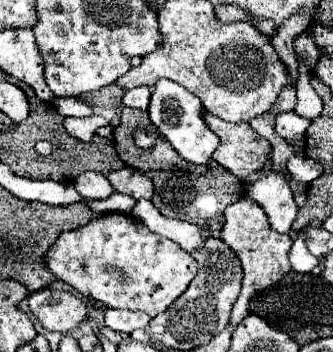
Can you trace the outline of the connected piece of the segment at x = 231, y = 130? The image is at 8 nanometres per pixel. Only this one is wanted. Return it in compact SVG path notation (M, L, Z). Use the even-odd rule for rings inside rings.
M212 114L204 116L210 130L220 136L220 146L212 158L222 168L232 172L244 188L248 188L248 176L264 168L270 142L266 138L260 138L260 134L256 134L248 122L230 124Z

